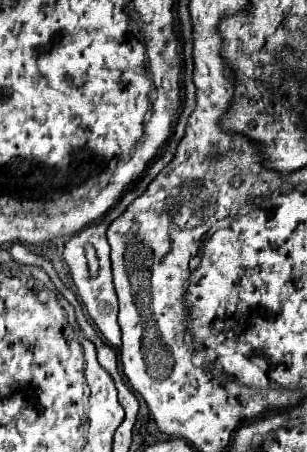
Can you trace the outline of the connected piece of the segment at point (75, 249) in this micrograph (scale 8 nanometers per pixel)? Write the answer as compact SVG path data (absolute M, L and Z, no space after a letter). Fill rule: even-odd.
M120 200L104 218L100 224L94 224L90 228L84 228L82 232L74 234L68 242L66 242L66 248L64 248L64 260L68 262L68 268L70 268L70 274L72 274L72 280L74 280L74 286L76 286L76 292L90 316L90 320L98 326L98 330L102 332L102 336L114 346L118 348L120 346L120 326L116 322L116 314L118 314L118 300L116 300L116 292L114 292L114 284L112 284L112 272L110 272L110 246L106 242L106 230L108 226L114 222L116 216L120 216L124 212L126 204ZM84 244L90 244L94 250L96 250L96 258L98 258L98 272L96 276L90 274L90 268L84 266Z

